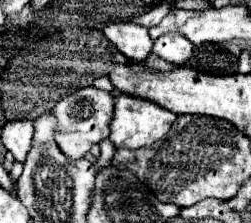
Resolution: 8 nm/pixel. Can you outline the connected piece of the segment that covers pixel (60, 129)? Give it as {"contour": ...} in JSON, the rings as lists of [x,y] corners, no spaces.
{"contour":[[[84,87],[58,101],[50,113],[56,117],[54,141],[58,149],[62,149],[62,153],[66,153],[66,157],[70,159],[82,159],[92,145],[108,137],[108,125],[114,115],[114,97],[96,87]]]}

